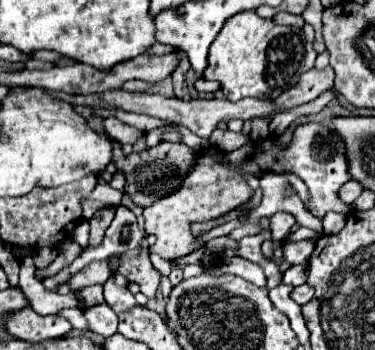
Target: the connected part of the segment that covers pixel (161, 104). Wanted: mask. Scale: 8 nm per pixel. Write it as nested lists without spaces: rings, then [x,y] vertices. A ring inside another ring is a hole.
[[[106,90],[100,94],[104,102],[126,110],[126,112],[138,112],[138,114],[150,114],[156,118],[172,120],[178,122],[180,126],[186,126],[190,132],[194,132],[200,138],[210,138],[210,134],[216,130],[216,124],[220,120],[230,120],[230,118],[268,118],[270,114],[276,112],[274,100],[260,100],[260,98],[242,98],[240,102],[230,102],[230,100],[206,100],[206,98],[196,98],[196,100],[180,100],[180,98],[164,98],[160,94],[148,94],[148,92],[122,92],[122,90]]]

